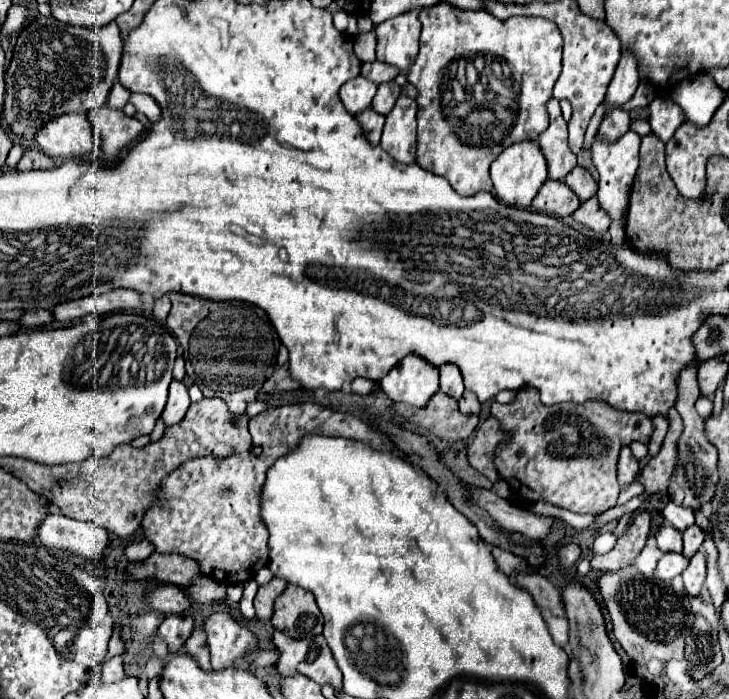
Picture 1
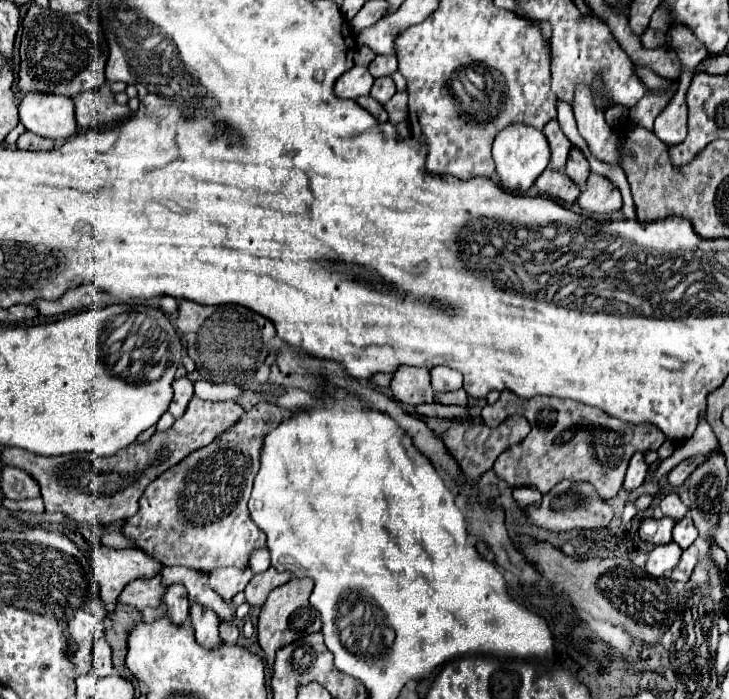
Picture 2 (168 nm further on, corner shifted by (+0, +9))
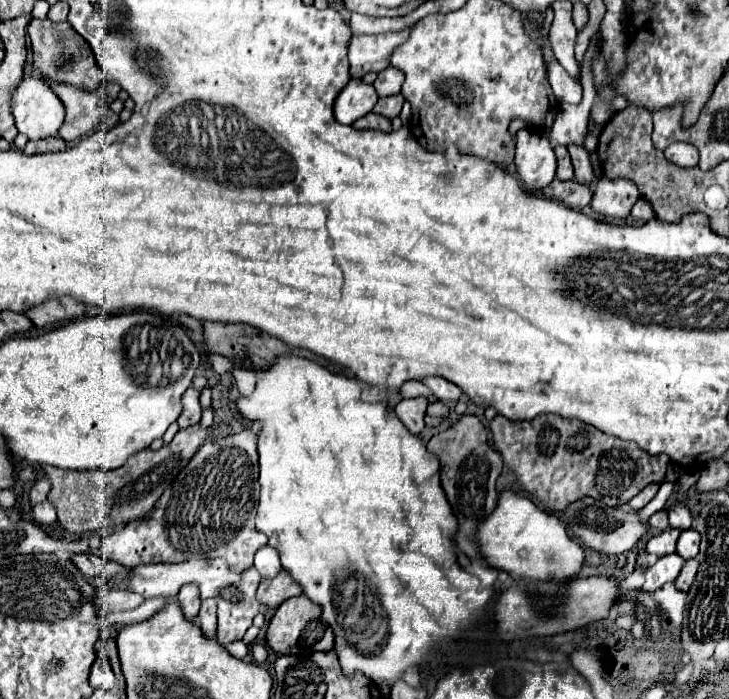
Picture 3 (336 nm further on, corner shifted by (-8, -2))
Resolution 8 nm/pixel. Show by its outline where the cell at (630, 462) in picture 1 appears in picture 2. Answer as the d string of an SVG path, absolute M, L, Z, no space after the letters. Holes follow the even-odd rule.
M637 452L637 454L631 458L631 462L629 462L629 468L627 468L627 476L625 476L623 488L625 488L627 492L639 488L639 486L643 484L645 476L647 476L647 470L649 470L649 466L647 466L643 454Z

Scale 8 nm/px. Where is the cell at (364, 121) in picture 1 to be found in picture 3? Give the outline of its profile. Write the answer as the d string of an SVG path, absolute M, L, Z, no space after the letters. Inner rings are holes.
M369 113L369 115L361 117L361 119L357 119L357 121L353 123L353 127L355 127L355 129L379 129L379 131L389 133L389 131L391 131L391 121L389 121L387 117L383 117L383 115Z

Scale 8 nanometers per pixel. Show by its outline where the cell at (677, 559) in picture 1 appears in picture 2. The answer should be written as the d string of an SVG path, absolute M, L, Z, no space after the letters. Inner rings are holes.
M669 542L665 546L655 546L649 552L649 558L647 558L647 564L643 570L653 578L661 578L665 572L669 572L677 566L681 552L683 550L677 548L677 544L673 544L673 542Z

